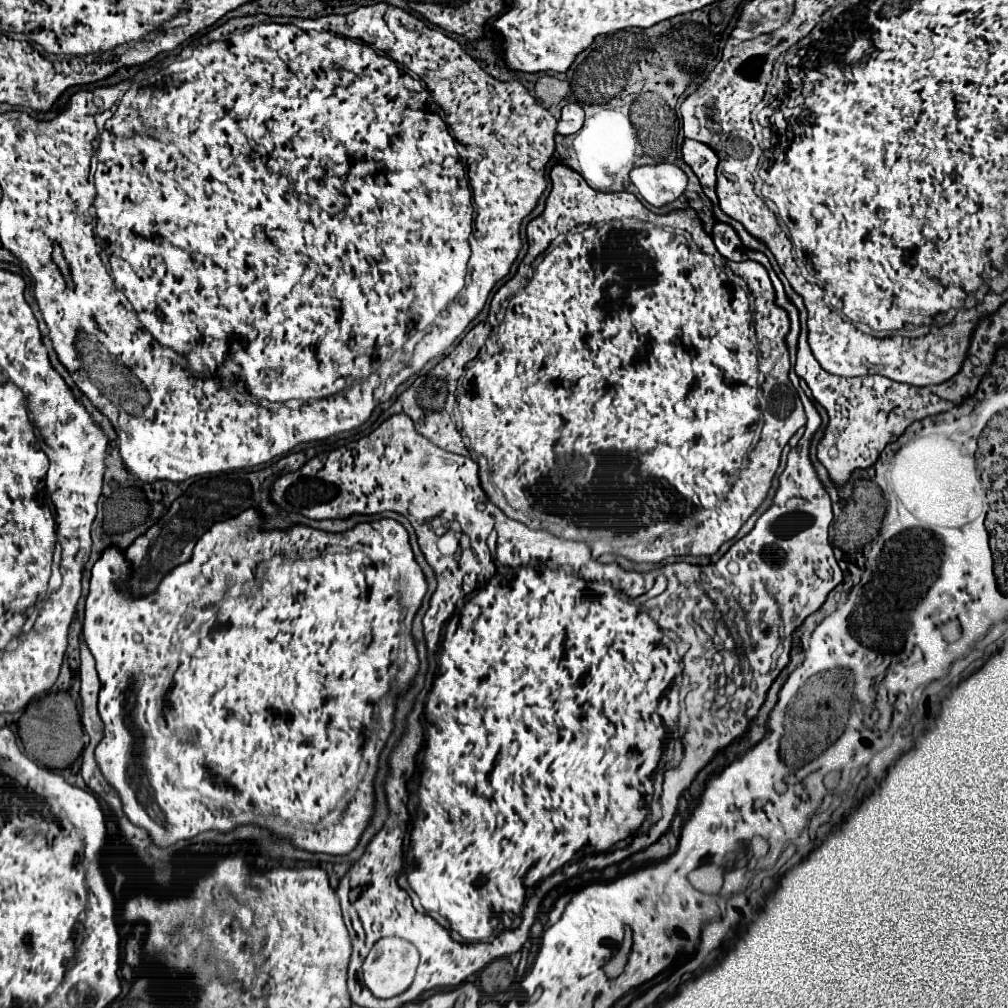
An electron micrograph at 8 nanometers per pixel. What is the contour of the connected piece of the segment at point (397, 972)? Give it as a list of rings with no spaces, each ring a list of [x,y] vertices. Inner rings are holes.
[[[384,937],[374,943],[368,957],[362,963],[362,981],[370,989],[370,993],[378,999],[390,999],[402,995],[414,981],[414,973],[418,967],[418,949],[400,937]]]

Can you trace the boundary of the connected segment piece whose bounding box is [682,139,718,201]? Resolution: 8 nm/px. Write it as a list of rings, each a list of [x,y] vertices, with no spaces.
[[[684,139],[682,143],[682,159],[686,165],[690,165],[690,169],[694,171],[694,175],[700,179],[700,185],[704,185],[704,195],[714,201],[716,199],[716,165],[718,165],[718,157],[716,153],[698,141],[690,141]]]

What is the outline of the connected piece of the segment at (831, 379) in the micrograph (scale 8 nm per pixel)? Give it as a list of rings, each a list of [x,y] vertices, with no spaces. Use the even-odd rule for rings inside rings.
[[[806,335],[798,337],[796,365],[794,371],[804,379],[812,391],[812,397],[826,409],[828,425],[824,425],[824,435],[816,445],[816,457],[826,467],[830,481],[836,489],[842,489],[854,469],[868,469],[876,463],[882,449],[896,441],[908,425],[930,415],[938,415],[954,409],[970,395],[972,383],[964,387],[962,379],[950,379],[940,385],[914,387],[896,383],[886,377],[868,375],[868,377],[838,377],[826,373],[820,363],[812,357],[812,351],[806,343]],[[892,413],[892,425],[888,425],[888,415]]]

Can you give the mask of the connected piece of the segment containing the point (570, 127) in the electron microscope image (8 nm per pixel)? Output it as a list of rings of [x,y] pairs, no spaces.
[[[568,103],[562,109],[562,119],[558,121],[556,133],[564,135],[564,137],[572,135],[572,133],[582,129],[582,123],[584,123],[584,111],[582,111],[582,107],[578,103]]]

